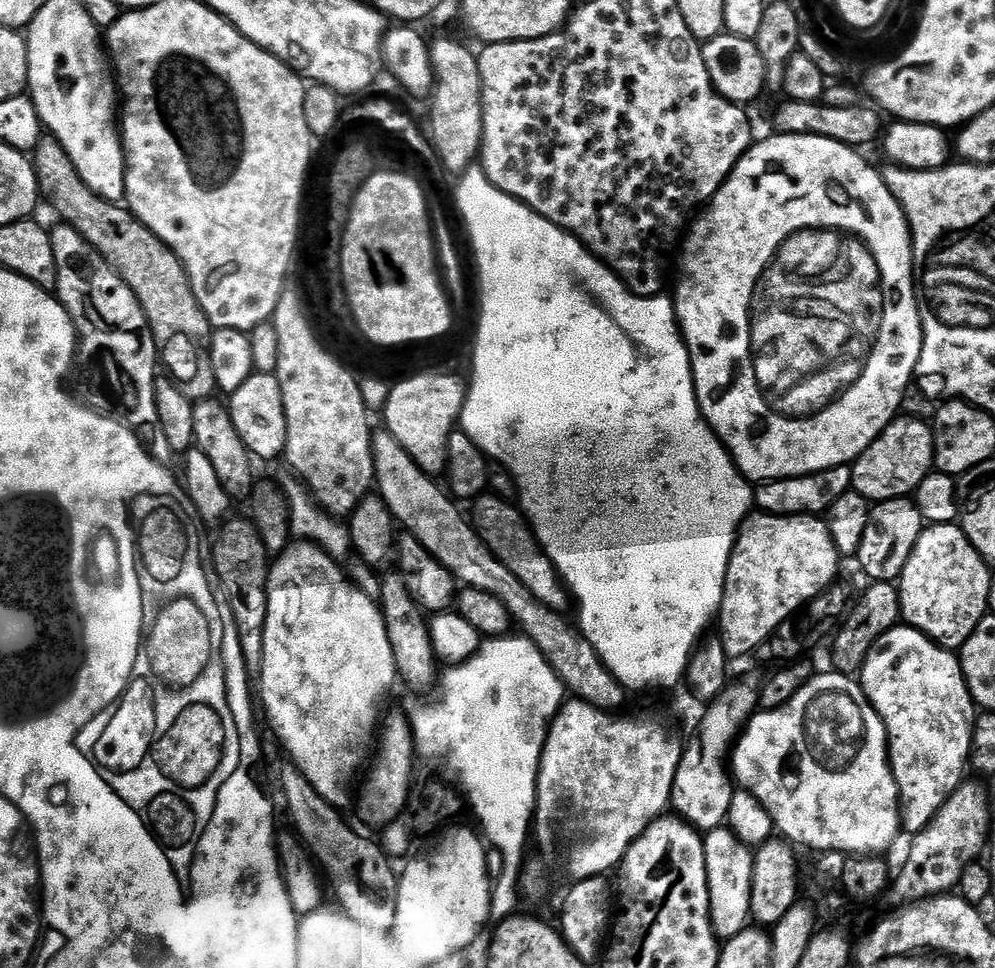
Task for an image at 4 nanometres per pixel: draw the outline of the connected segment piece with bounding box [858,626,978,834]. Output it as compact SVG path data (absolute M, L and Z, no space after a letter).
M897 626L876 639L858 672L860 685L888 728L892 769L900 787L902 824L912 834L923 831L952 794L948 784L944 784L944 756L952 756L948 764L952 764L952 772L956 772L956 768L962 768L960 760L969 760L964 752L970 756L974 752L973 745L968 743L968 728L977 730L978 705L976 701L968 704L968 699L973 696L972 689L964 676L961 657L952 652L955 651L916 628Z

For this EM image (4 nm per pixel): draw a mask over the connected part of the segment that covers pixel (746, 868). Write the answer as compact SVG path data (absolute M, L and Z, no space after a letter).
M721 826L705 835L708 885L711 887L712 926L717 939L727 942L744 932L751 919L754 899L755 857L736 832Z

